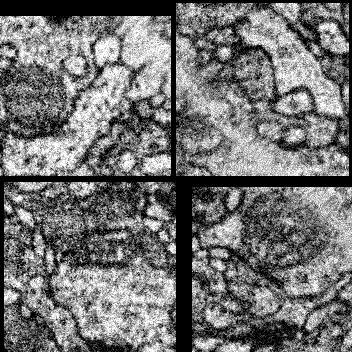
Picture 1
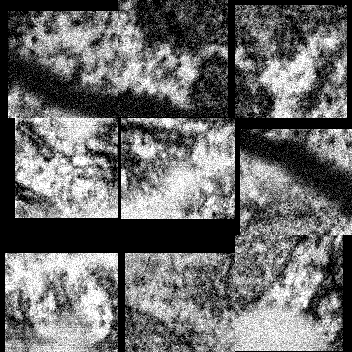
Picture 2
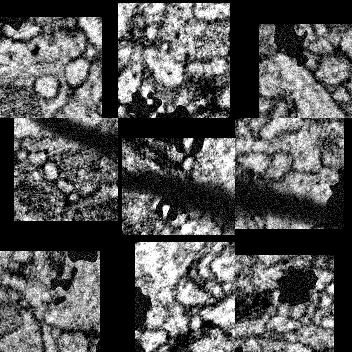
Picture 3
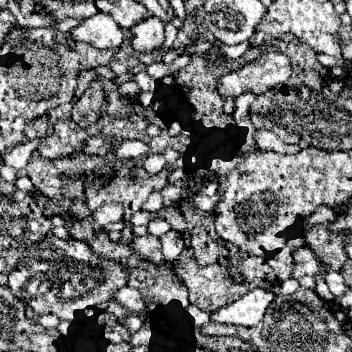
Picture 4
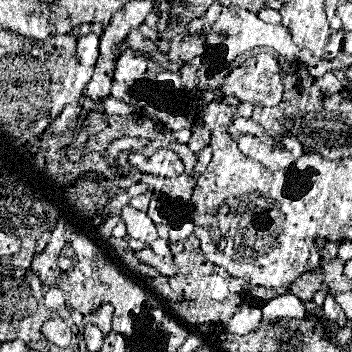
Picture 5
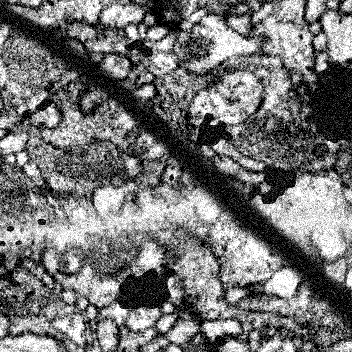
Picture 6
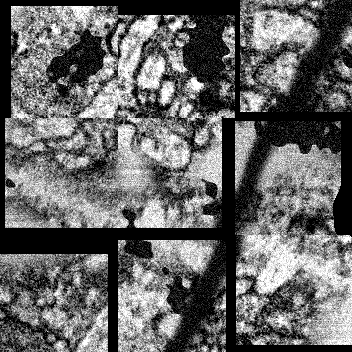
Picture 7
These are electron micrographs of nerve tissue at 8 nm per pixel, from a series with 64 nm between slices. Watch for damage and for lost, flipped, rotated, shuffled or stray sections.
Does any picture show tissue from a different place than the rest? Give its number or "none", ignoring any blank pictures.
2

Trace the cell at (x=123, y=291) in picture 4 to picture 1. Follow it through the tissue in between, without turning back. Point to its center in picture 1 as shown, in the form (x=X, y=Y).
(x=205, y=343)

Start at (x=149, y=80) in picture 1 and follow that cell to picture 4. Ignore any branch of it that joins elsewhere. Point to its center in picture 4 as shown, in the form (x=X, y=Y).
(x=149, y=36)

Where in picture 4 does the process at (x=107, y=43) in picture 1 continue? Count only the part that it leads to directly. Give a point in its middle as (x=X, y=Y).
(x=100, y=31)

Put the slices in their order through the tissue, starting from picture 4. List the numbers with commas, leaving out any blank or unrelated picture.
4, 6, 5, 7, 3, 1

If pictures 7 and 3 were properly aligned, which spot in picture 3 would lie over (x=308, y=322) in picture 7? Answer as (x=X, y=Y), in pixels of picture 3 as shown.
(x=325, y=330)

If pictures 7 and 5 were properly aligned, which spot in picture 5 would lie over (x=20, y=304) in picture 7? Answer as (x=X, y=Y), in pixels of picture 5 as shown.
(x=18, y=253)

